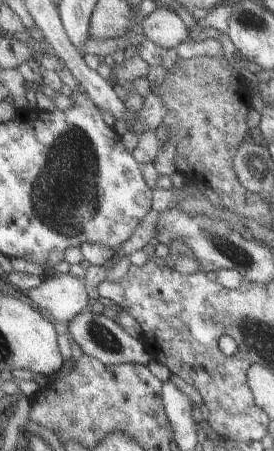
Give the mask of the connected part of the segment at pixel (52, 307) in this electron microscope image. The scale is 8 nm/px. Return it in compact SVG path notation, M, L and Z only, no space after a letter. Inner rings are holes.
M71 273L56 274L40 287L23 291L23 294L36 308L46 309L54 321L66 324L90 301L84 281Z

